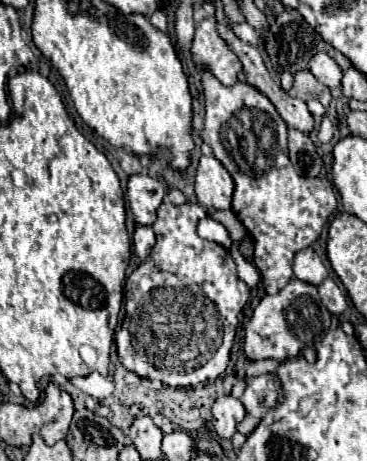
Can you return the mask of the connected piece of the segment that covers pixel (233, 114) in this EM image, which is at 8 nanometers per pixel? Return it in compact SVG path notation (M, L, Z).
M199 73L205 87L203 141L223 163L235 183L231 211L253 237L253 263L269 295L279 293L293 279L295 253L307 249L333 215L337 197L330 181L301 177L287 155L287 125L267 97L239 81L231 89L219 85L211 73Z

